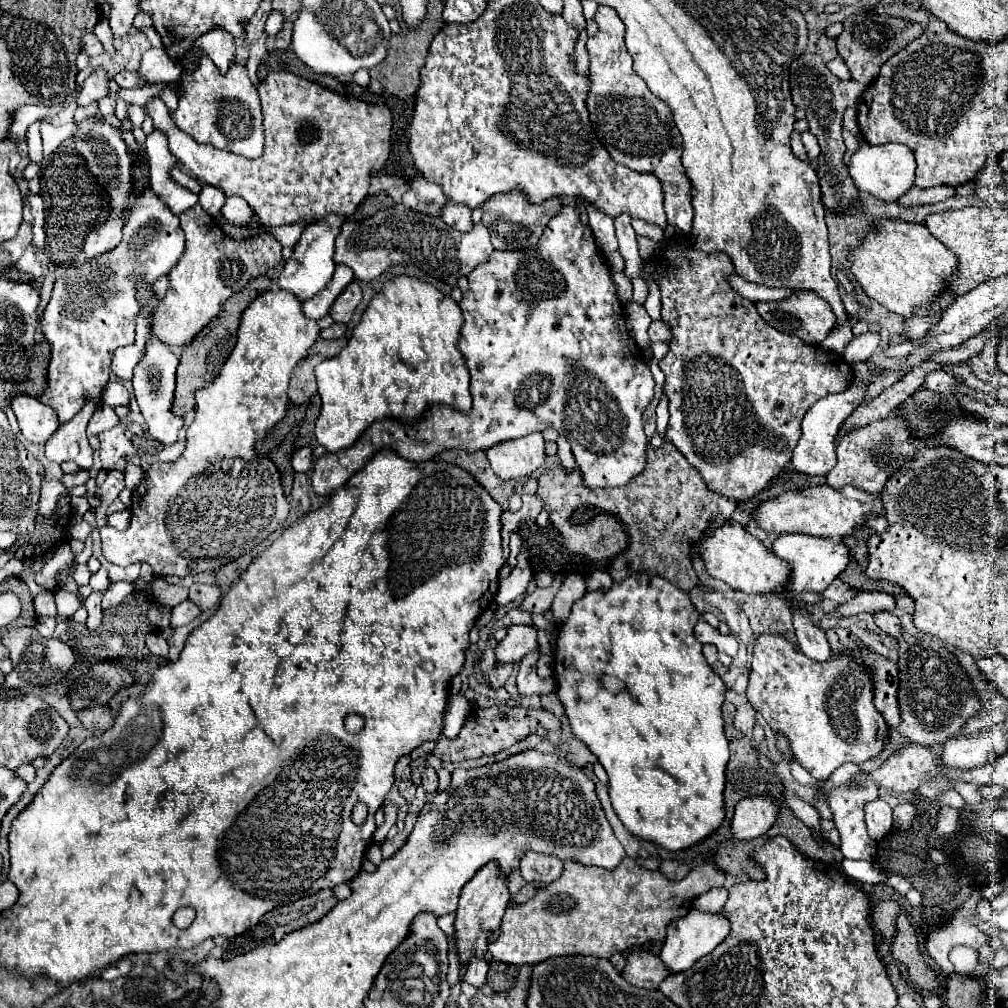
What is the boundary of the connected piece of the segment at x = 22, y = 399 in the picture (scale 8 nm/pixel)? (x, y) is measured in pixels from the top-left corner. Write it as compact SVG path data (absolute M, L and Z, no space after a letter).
M18 394L12 398L10 408L14 410L20 424L20 432L28 442L44 444L58 428L56 412L50 406L44 406L34 396Z

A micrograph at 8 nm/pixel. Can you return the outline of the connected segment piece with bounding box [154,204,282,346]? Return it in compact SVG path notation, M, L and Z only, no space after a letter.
M196 204L190 210L180 214L180 226L186 234L186 252L180 258L178 266L168 274L170 286L164 302L158 306L154 314L154 334L160 338L160 342L170 346L182 346L188 344L212 318L218 316L222 310L222 304L234 294L240 292L252 278L266 274L268 270L276 268L282 262L282 246L276 240L254 240L254 242L236 242L234 238L226 236L224 232L202 232L202 206Z

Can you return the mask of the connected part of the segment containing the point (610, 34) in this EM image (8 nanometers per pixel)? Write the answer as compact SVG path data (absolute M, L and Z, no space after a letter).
M600 6L594 20L598 24L598 34L588 38L590 90L586 98L592 128L614 162L636 172L652 172L662 180L668 224L690 234L694 218L692 184L682 166L682 136L676 130L672 112L668 104L656 98L646 82L632 70L632 58L624 46L624 24L620 22L620 16L612 8Z

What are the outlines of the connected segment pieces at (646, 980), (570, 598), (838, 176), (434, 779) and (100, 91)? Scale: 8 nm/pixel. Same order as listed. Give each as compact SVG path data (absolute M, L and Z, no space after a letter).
M638 948L628 954L628 964L622 974L638 988L658 988L668 976L668 970L664 970L664 962L660 962L658 954Z
M566 572L564 578L562 578L562 586L552 602L552 612L554 612L554 620L556 624L562 624L568 614L570 614L570 608L572 604L586 592L586 582L580 574L576 572Z
M802 54L790 66L790 92L792 92L794 106L800 106L806 112L808 130L818 138L818 144L822 148L816 164L820 188L822 188L822 204L832 210L844 210L856 198L854 182L842 160L846 152L842 142L842 114L848 106L856 106L856 100L860 98L864 88L866 84L852 82L852 80L850 82L838 80L826 68L826 64L818 54Z
M430 766L422 772L422 788L424 788L426 792L436 792L436 788L438 788L438 774L436 774L436 770L430 768Z
M96 70L84 80L76 102L78 106L88 106L92 102L98 102L106 94L108 94L108 74L104 70Z

